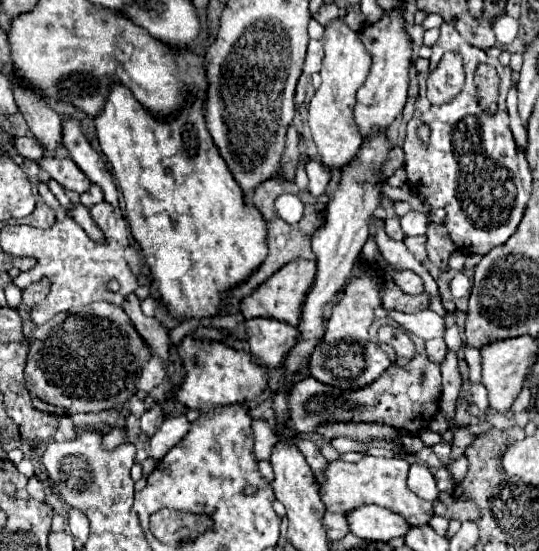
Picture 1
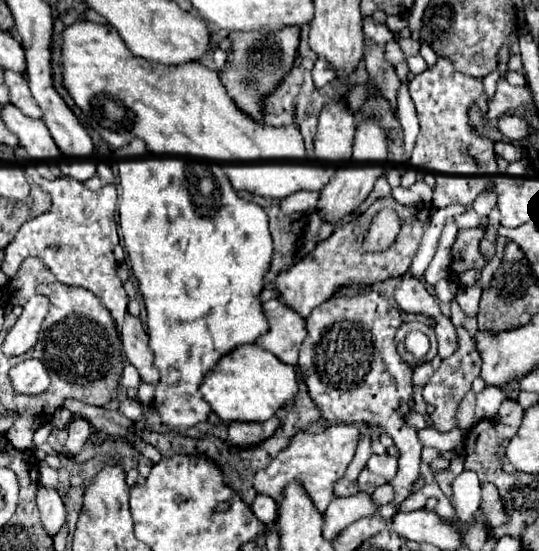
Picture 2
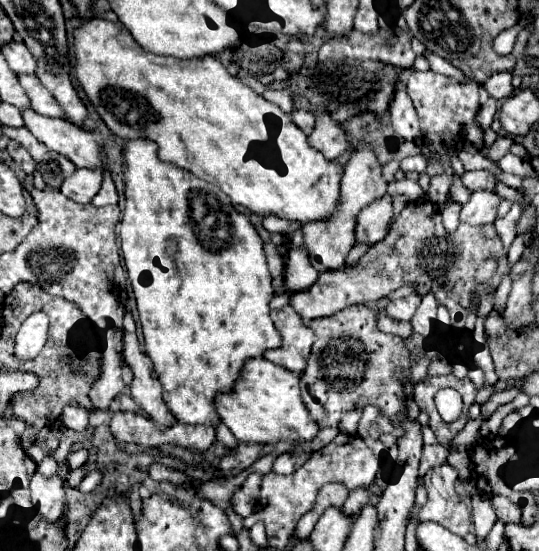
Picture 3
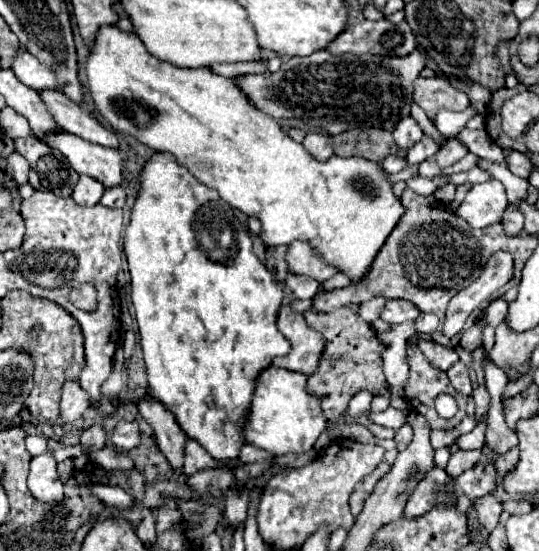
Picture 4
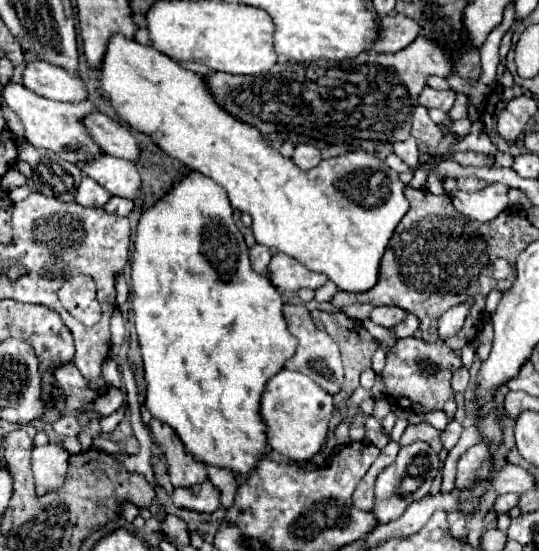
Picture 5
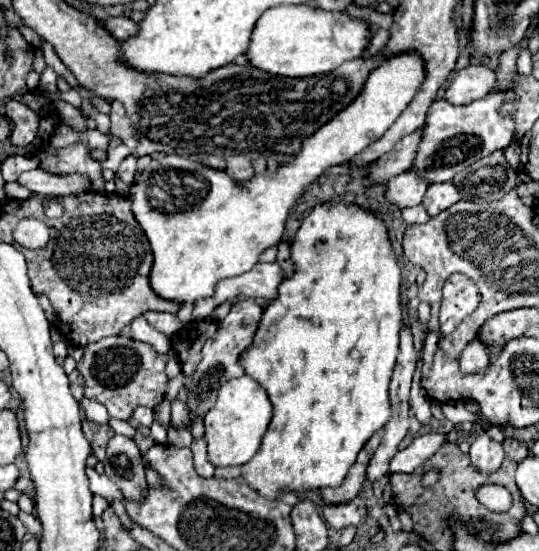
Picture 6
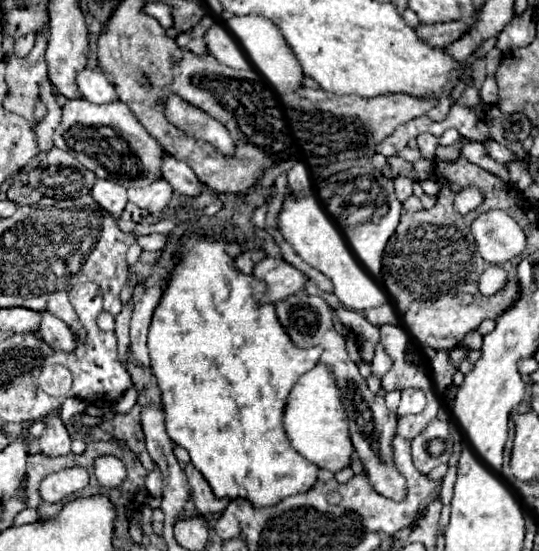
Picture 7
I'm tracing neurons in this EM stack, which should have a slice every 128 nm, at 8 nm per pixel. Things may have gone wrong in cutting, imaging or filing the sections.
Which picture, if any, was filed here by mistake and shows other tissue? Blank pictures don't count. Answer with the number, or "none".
none

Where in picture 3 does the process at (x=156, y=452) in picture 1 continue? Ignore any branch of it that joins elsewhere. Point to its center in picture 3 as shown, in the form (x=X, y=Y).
(x=199, y=272)

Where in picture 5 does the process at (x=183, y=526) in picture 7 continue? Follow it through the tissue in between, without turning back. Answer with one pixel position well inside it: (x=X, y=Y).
(x=203, y=499)

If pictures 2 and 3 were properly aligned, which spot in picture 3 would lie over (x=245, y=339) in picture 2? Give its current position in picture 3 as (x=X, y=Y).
(x=245, y=347)

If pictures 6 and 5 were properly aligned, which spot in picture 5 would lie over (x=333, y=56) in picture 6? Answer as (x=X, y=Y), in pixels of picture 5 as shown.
(x=205, y=56)

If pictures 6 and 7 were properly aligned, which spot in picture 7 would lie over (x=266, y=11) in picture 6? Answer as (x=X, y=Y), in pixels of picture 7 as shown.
(x=260, y=19)

